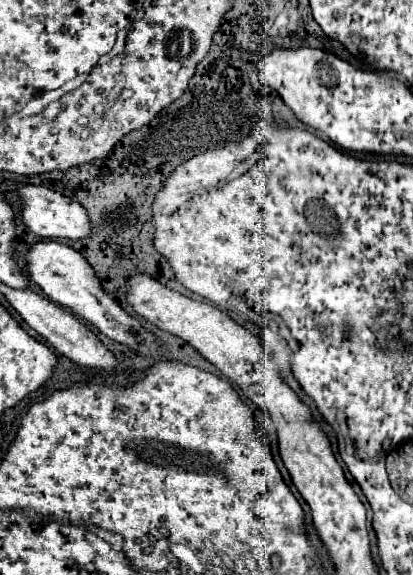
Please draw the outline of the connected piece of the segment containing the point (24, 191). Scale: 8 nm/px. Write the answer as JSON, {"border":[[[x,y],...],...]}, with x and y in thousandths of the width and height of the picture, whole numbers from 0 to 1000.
{"border":[[[51,322],[46,339],[56,350],[56,388],[94,412],[128,419],[196,419],[220,412],[220,381],[206,360],[109,322]]]}

